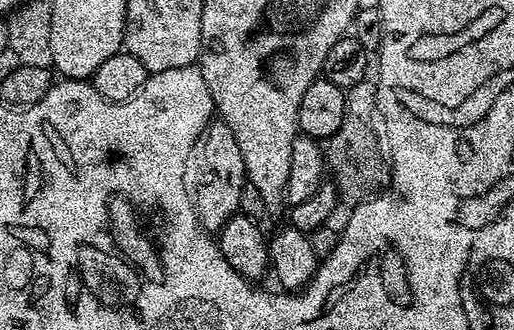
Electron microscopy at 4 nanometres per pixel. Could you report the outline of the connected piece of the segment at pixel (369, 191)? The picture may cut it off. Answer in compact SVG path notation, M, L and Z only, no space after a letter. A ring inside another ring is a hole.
M364 79L351 89L346 90L345 119L332 137L325 141L325 165L335 178L333 184L344 206L354 207L372 197L380 196L383 189L390 190L391 167L377 132L377 110L375 107L376 82ZM376 133L376 134L375 134ZM380 145L380 146L379 146Z

